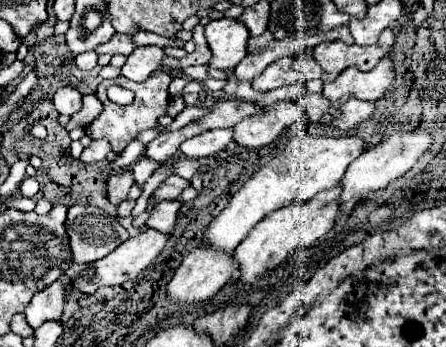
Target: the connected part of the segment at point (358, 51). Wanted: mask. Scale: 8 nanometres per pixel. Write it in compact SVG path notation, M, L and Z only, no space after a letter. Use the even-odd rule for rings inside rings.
M385 29L376 45L362 47L362 45L346 45L342 41L326 41L314 47L314 59L322 65L324 81L334 81L340 71L350 65L358 65L362 71L370 71L378 61L390 51L395 36L391 29Z

